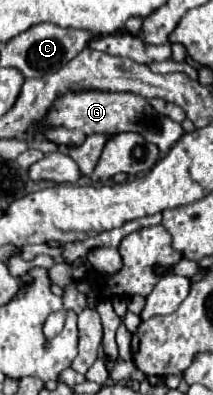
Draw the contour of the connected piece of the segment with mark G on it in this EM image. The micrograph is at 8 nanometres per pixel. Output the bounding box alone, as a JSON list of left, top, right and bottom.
[27,91,185,153]

